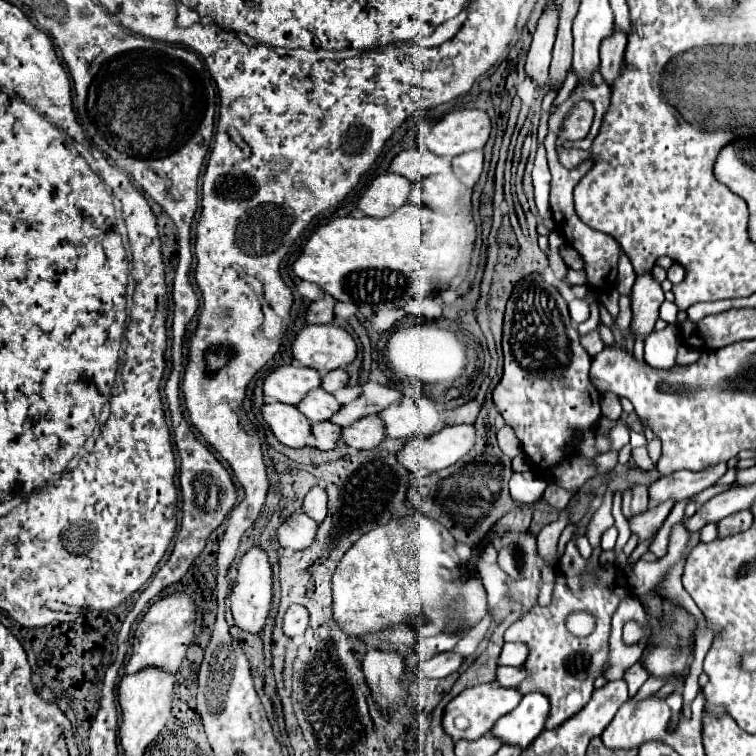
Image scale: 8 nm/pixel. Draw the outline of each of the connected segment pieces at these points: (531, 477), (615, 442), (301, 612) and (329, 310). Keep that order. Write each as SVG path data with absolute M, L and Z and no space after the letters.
M532 471L514 473L510 479L510 495L520 505L534 505L542 499L546 489L546 481Z
M618 421L618 423L612 427L610 437L612 437L612 449L622 449L624 445L630 443L630 431L628 431L628 427L626 427L622 421Z
M290 605L284 615L282 625L284 625L284 633L288 637L302 635L308 627L308 609L304 609L302 605Z
M326 295L320 301L314 301L310 305L310 309L308 309L308 315L306 315L308 323L332 323L332 319L334 319L334 305L336 303L338 301L332 295Z

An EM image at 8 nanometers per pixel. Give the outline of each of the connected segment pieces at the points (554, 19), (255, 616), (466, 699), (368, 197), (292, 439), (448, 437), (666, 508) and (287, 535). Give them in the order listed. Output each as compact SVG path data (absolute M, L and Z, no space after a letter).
M558 5L544 9L532 39L532 47L528 51L528 59L526 59L526 75L538 87L544 87L548 83L548 67L552 59L556 27L558 27Z
M254 545L240 561L238 565L238 577L236 577L236 585L230 593L230 603L232 603L232 615L236 625L246 631L246 633L262 633L268 613L270 613L270 603L274 597L274 589L272 589L272 569L268 563L266 553L262 551L262 547Z
M486 683L486 685L476 685L470 687L466 691L462 691L458 697L454 697L444 711L444 731L454 739L478 739L486 733L492 731L492 727L496 725L496 721L500 717L504 717L506 713L510 713L518 703L522 701L522 693L518 693L518 689L504 689L496 683Z
M398 173L378 175L358 201L358 209L368 217L386 217L404 207L412 193L412 183Z
M266 403L262 415L276 439L288 447L306 447L312 439L312 427L308 419L294 405L286 403Z
M452 425L430 437L410 439L400 451L398 461L412 473L434 473L460 461L474 449L476 429L474 425Z
M668 499L668 501L660 503L658 507L652 507L646 515L642 513L642 515L638 515L638 517L634 517L634 519L630 521L630 529L632 529L634 535L638 535L638 541L640 541L640 543L642 543L642 541L648 541L650 537L654 537L654 535L658 533L658 529L662 527L664 519L666 519L668 513L672 511L674 503L676 503L674 499Z
M296 511L290 515L278 529L278 541L284 549L304 551L316 539L316 521L312 521L306 513Z

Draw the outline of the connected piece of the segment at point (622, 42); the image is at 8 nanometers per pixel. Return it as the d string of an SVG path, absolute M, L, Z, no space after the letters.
M614 29L614 35L604 39L604 45L600 47L600 73L608 85L620 77L622 65L624 65L624 51L626 51L626 35L618 29Z

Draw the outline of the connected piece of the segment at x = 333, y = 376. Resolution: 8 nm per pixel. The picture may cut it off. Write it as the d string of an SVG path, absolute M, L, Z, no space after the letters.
M336 369L336 371L326 373L326 375L322 377L322 389L326 389L328 393L334 393L336 389L346 387L346 385L348 385L348 381L350 381L348 373L346 373L344 369Z

